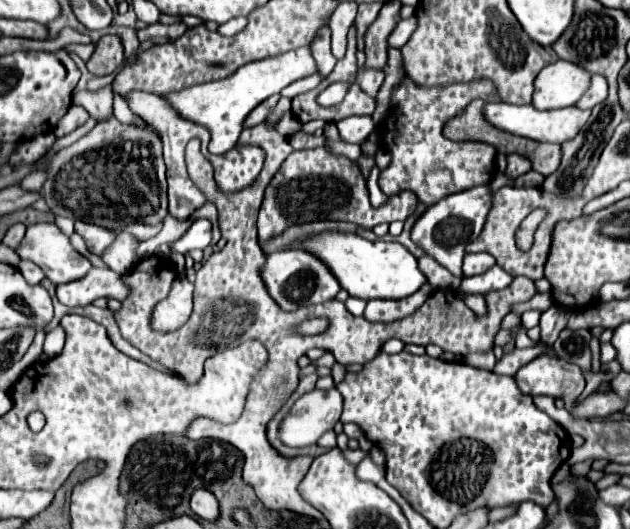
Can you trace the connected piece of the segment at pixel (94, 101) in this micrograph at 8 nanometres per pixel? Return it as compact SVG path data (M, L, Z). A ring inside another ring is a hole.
M108 88L86 92L86 90L74 90L72 104L84 106L92 116L96 116L100 122L106 120L112 114L112 100L108 98Z

